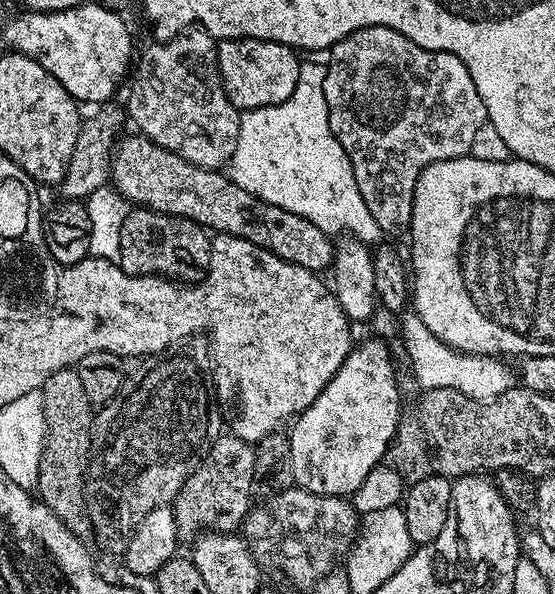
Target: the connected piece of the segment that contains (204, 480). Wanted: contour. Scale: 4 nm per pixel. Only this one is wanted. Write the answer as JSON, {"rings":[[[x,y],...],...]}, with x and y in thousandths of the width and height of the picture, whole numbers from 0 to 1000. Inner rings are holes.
{"rings":[[[416,727],[389,737],[377,763],[315,837],[312,857],[324,907],[350,907],[360,896],[429,894],[456,850],[458,786],[459,751],[454,746],[423,736]]]}

